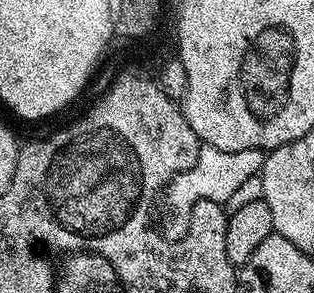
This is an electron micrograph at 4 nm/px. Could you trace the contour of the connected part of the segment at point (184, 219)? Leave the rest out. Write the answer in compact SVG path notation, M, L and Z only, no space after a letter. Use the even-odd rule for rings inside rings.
M202 145L196 155L196 163L171 180L166 193L166 205L170 208L170 225L177 231L185 230L190 222L190 213L199 201L217 201L224 203L248 179L261 174L266 153L261 149L248 151L220 151L211 145Z

